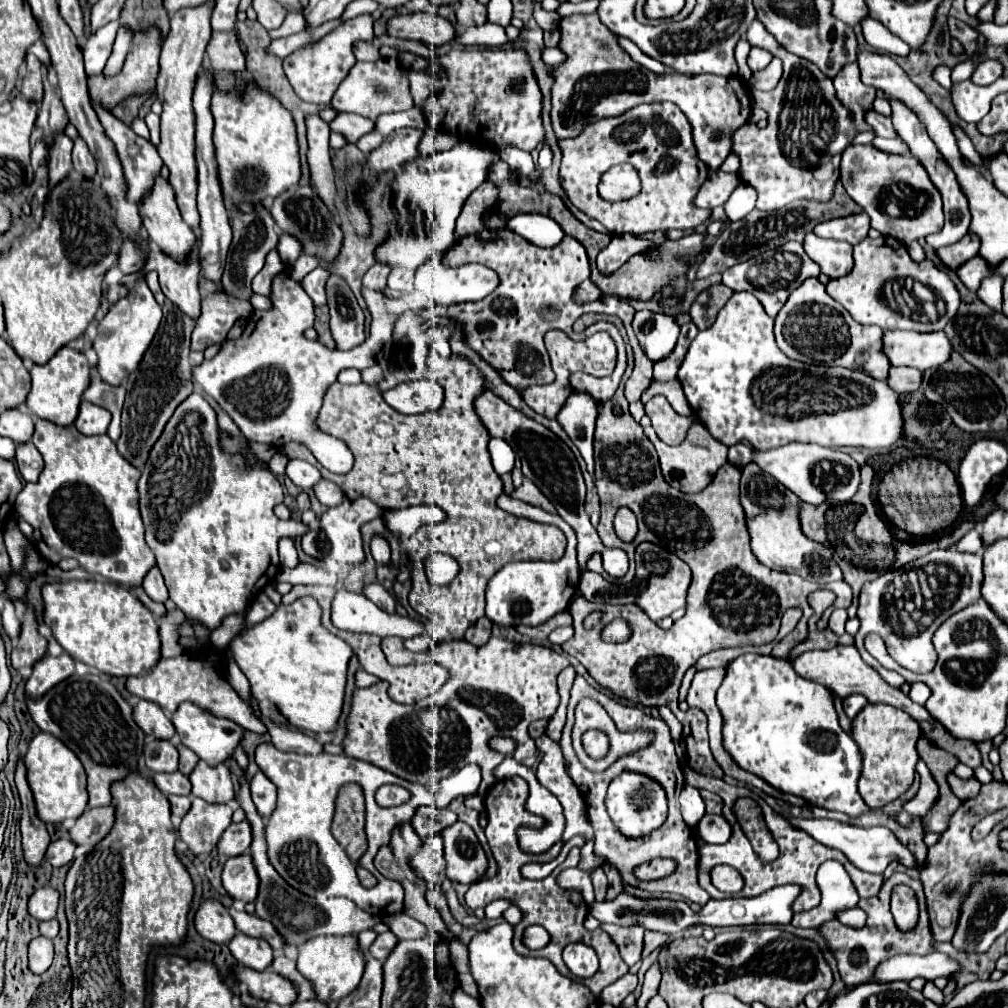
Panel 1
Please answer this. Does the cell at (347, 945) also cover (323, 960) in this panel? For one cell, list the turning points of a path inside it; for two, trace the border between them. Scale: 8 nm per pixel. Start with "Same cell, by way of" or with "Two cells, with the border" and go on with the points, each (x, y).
Same cell, by way of (334, 963)

